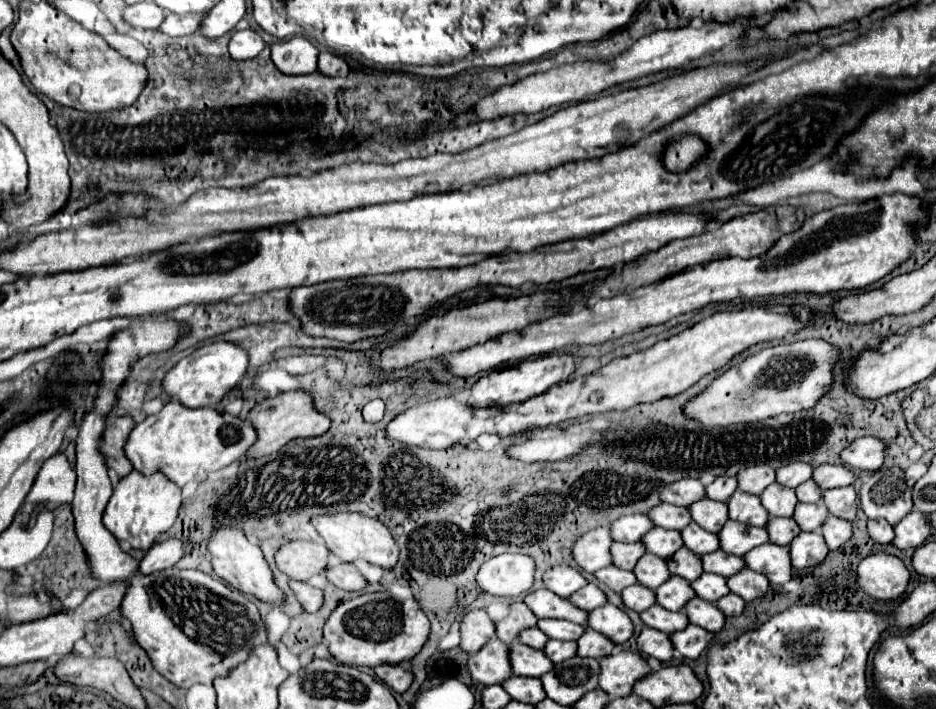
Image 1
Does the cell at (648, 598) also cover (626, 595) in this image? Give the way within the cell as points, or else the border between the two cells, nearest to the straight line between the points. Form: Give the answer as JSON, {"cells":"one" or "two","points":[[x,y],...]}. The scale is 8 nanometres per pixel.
{"cells":"one","points":[[638,592]]}

